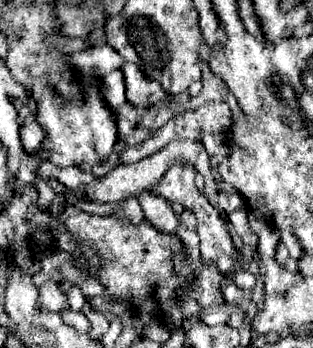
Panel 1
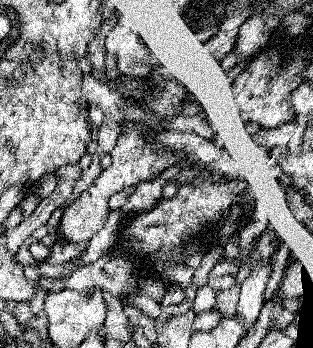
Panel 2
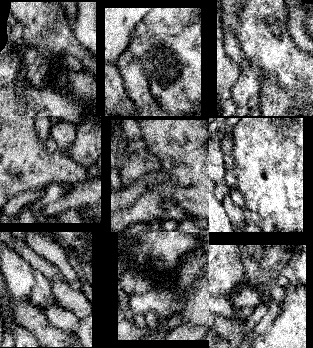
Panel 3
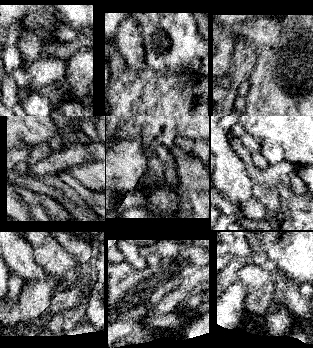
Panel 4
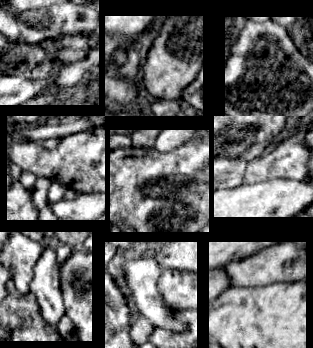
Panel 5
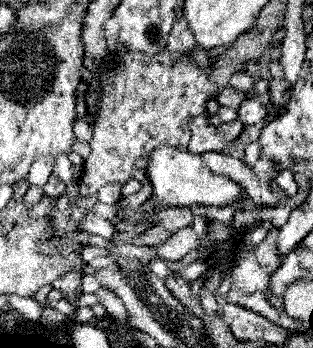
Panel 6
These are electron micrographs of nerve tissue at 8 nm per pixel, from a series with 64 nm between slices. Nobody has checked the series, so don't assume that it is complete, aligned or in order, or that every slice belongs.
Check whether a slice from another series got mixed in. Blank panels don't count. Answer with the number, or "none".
5

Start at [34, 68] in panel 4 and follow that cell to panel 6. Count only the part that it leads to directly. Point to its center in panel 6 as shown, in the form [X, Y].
[242, 81]

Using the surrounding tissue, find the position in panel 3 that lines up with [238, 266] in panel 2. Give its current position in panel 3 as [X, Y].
[45, 264]

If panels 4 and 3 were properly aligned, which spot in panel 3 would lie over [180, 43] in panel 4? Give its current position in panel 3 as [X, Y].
[189, 69]

